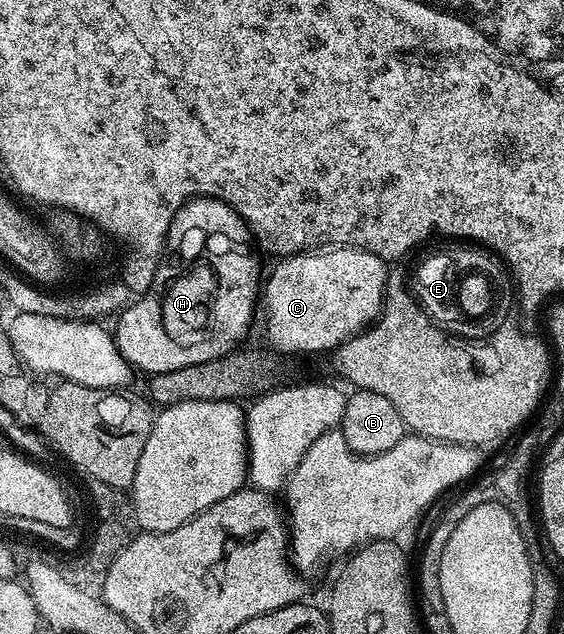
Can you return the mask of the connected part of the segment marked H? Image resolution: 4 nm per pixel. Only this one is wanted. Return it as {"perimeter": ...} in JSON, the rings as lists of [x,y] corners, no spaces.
{"perimeter":[[[189,205],[180,207],[170,225],[168,242],[171,247],[174,245],[174,259],[159,265],[148,292],[135,297],[117,315],[118,327],[112,330],[120,356],[124,356],[126,363],[135,371],[143,370],[146,376],[176,372],[176,368],[188,368],[192,364],[225,358],[249,332],[254,322],[254,310],[256,314],[260,302],[258,262],[252,255],[245,254],[241,244],[234,239],[235,219],[224,219],[223,234],[218,234],[216,219],[206,214],[193,214],[190,209]]]}

